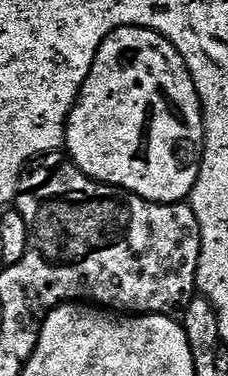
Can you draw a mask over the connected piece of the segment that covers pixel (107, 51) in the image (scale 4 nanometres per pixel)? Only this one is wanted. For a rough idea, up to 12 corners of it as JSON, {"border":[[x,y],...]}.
{"border":[[131,26],[70,111],[74,165],[151,204],[198,180],[202,103],[179,52]]}

